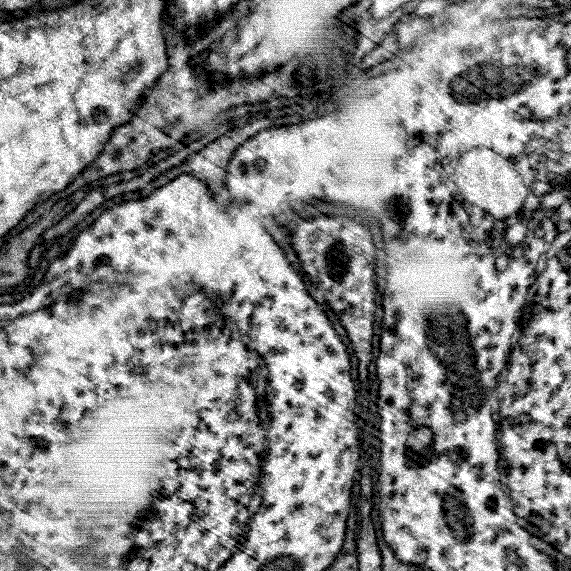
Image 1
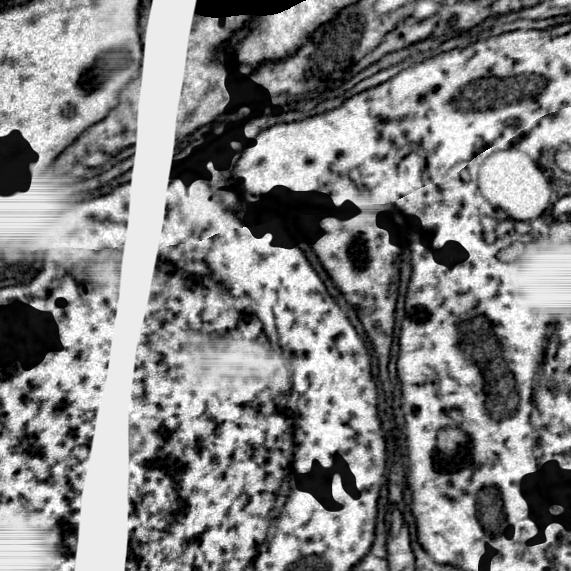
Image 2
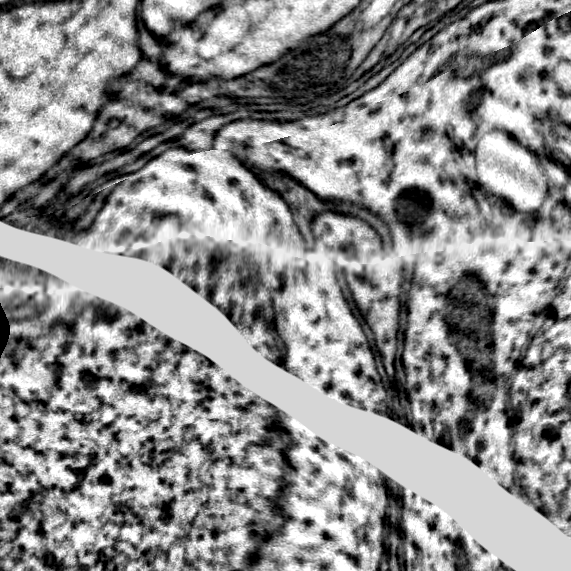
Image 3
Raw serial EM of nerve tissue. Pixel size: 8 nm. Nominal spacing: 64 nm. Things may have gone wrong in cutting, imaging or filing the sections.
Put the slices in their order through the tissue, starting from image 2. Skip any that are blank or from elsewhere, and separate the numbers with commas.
2, 1, 3

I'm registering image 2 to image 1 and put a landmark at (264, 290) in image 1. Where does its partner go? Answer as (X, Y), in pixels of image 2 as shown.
(286, 291)

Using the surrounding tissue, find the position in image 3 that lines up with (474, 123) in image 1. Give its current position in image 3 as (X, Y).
(481, 98)

